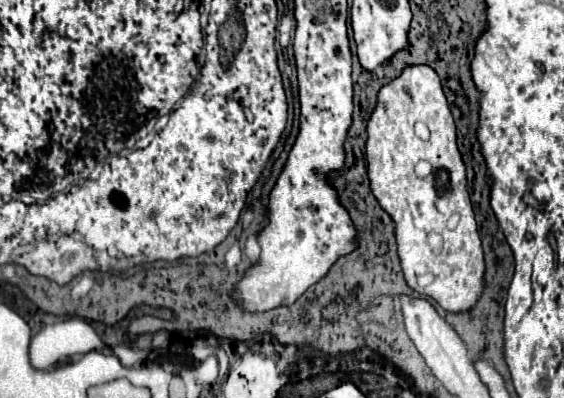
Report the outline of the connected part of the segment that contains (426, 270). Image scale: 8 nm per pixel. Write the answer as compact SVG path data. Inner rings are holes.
M412 64L406 66L398 78L384 84L378 92L378 102L368 120L366 134L370 190L394 220L398 258L408 286L428 298L434 298L450 312L470 310L484 288L484 254L466 190L466 168L456 146L454 118L442 92L438 74L426 64ZM420 160L426 160L432 166L432 172L426 178L418 178L414 172ZM420 274L432 274L432 280L424 284L420 282Z

